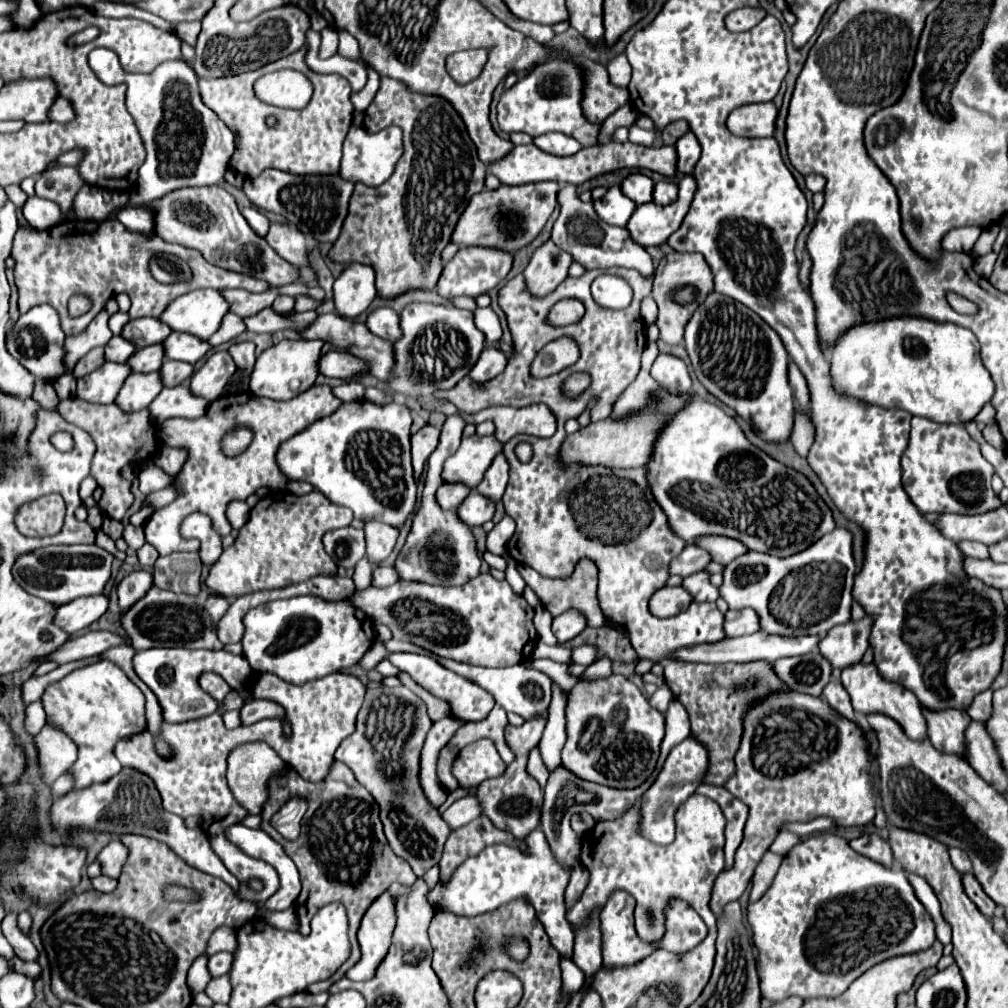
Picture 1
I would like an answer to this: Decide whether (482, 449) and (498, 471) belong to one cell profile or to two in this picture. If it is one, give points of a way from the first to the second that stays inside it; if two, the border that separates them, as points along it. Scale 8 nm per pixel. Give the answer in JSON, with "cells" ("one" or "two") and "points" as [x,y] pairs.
{"cells":"two","points":[[476,488],[484,478],[484,473],[487,473],[492,461],[495,461],[495,458],[503,452]]}

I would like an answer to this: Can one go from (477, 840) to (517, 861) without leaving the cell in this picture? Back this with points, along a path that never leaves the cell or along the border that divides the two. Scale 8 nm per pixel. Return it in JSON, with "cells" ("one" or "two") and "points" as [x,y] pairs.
{"cells":"two","points":[[469,858],[475,857],[486,847],[495,844],[506,844],[511,846],[511,848],[518,848],[520,851],[527,853],[527,844],[525,843]]}

